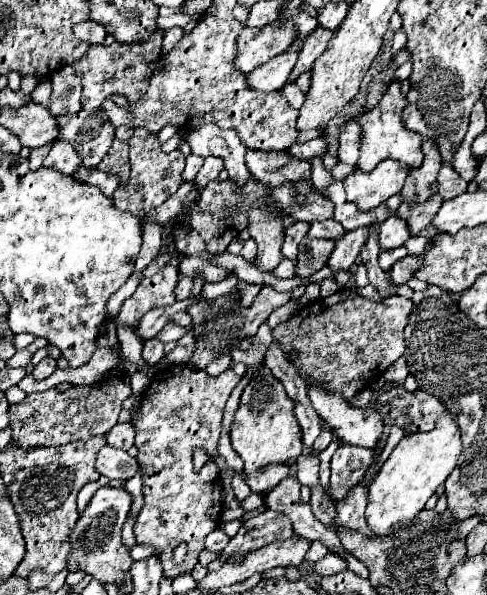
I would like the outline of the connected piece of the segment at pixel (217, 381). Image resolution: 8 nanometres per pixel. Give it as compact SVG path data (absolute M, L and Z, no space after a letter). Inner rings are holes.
M168 364L158 368L140 400L140 414L134 422L134 444L138 448L136 458L144 476L144 508L134 524L134 534L138 544L158 550L164 576L168 578L192 572L198 554L204 550L204 538L218 528L222 486L214 482L218 478L218 466L212 456L216 454L216 442L222 430L224 404L238 382L240 376L236 376L234 370L226 370L220 376L208 376L204 370ZM196 448L202 448L210 456L200 472L192 470ZM180 542L188 544L188 554L180 566L174 566L172 548Z

